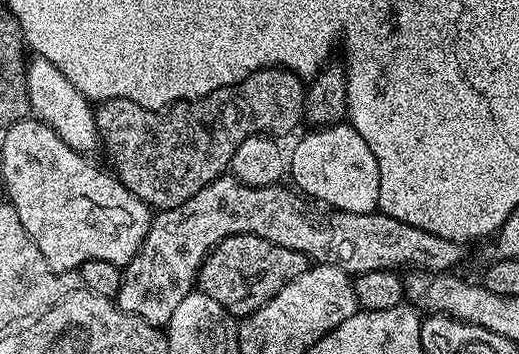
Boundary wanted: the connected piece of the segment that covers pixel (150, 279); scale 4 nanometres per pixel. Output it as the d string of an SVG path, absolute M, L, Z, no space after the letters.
M226 173L211 181L211 185L199 189L199 193L191 197L191 201L183 201L183 205L166 211L157 211L152 216L143 245L135 253L133 260L123 268L123 282L115 301L127 313L143 317L143 321L164 328L171 321L171 315L178 308L179 301L195 291L197 274L205 258L224 239L232 235L258 235L275 245L283 245L283 249L303 253L314 264L343 269L351 277L372 271L401 269L401 266L409 267L405 269L449 273L457 269L465 259L466 244L439 237L435 233L427 233L427 229L419 229L390 215L382 215L380 210L367 213L330 210L326 219L320 219L305 208L306 200L296 190L290 190L288 191L285 185L252 187L239 181L236 175Z

